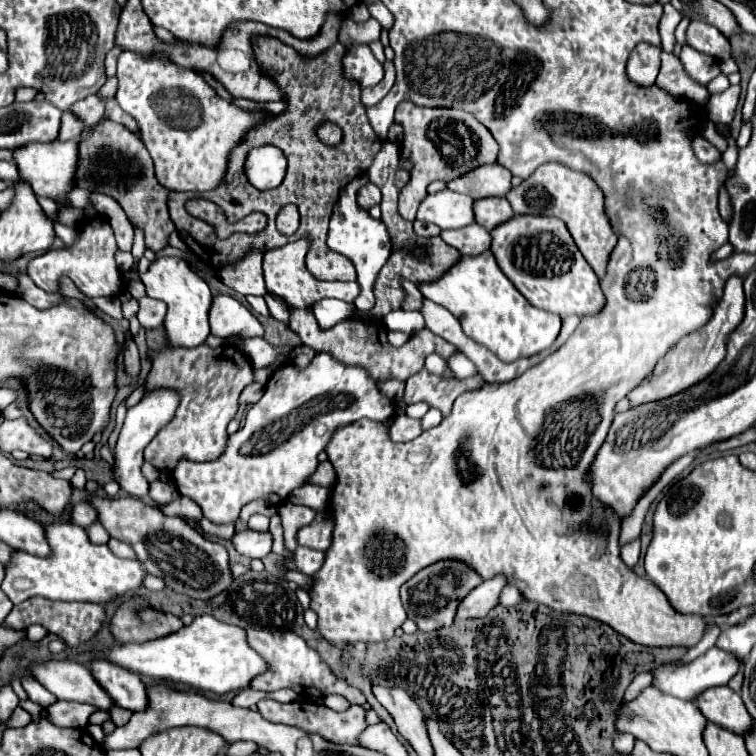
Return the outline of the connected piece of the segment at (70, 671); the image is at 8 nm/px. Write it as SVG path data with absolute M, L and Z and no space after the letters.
M45 660L33 662L29 666L33 678L43 684L57 700L75 700L97 706L99 710L109 710L111 698L105 690L95 684L89 668L73 660Z

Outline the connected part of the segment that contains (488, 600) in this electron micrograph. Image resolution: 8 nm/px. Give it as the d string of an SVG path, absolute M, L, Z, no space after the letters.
M497 574L483 584L479 584L463 602L459 604L457 618L483 618L489 614L491 608L499 604L501 590L507 586L507 578L503 574Z

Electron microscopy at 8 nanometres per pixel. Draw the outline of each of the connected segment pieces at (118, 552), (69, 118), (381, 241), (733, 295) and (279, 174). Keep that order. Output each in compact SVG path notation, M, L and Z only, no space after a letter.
M111 538L111 540L109 540L109 548L111 548L111 552L113 552L115 556L121 556L121 558L123 558L123 556L125 556L125 558L135 558L131 546L125 544L125 542L121 542L121 540L117 540L117 538Z
M67 110L67 112L63 112L59 138L63 138L63 140L75 140L75 138L79 138L79 134L81 134L81 132L83 132L83 124L75 118L75 114L71 114L69 110Z
M363 174L355 180L351 180L341 190L339 202L335 204L335 210L333 210L333 216L331 216L331 222L329 222L329 236L327 236L327 246L333 252L339 252L339 254L347 256L357 270L357 282L361 284L361 294L355 300L355 306L361 312L369 312L373 308L375 296L373 296L371 286L377 278L377 272L383 268L383 262L387 262L387 258L391 254L391 240L389 240L389 234L387 234L387 228L383 228L381 220L371 218L369 212L365 212L357 206L357 190L361 186L365 186L367 182L369 182L369 178L367 178L367 174Z
M733 274L733 276L729 276L729 280L725 284L723 296L717 302L711 320L705 326L701 326L699 330L695 330L695 332L687 334L685 338L681 338L675 346L671 346L667 350L667 354L663 358L657 360L653 372L649 376L645 376L643 382L635 390L631 390L627 394L629 406L635 408L635 406L641 406L641 404L647 404L647 402L657 402L657 400L671 398L671 396L675 396L679 392L685 392L687 388L695 386L697 382L705 380L711 374L711 370L715 370L723 362L723 358L727 354L729 336L741 324L743 316L745 316L743 278L737 276L737 274Z
M257 146L251 148L245 160L245 174L247 180L257 190L271 190L277 188L287 170L285 154L275 146Z

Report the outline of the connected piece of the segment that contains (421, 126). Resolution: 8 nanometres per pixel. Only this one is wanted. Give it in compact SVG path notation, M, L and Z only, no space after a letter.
M401 102L395 110L395 122L403 126L403 140L401 144L401 156L411 162L409 170L409 182L399 192L399 214L413 222L415 212L419 206L419 198L423 198L423 192L427 192L427 184L433 180L449 182L451 178L457 178L465 174L467 170L483 164L493 164L497 160L497 142L489 134L485 126L481 126L479 120L475 120L471 114L455 108L425 108L415 106L413 102Z

